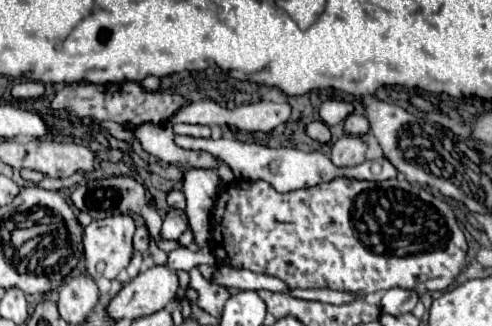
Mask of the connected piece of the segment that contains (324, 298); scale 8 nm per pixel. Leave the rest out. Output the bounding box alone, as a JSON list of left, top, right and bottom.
[292,289,358,303]

